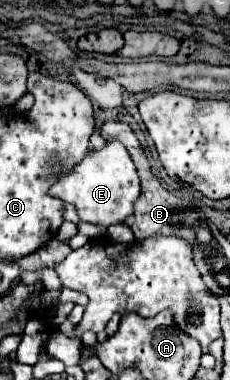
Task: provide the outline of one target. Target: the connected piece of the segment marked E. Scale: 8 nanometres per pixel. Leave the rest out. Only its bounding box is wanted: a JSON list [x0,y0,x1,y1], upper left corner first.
[50,141,140,227]

